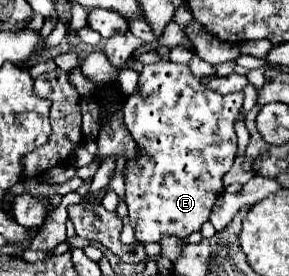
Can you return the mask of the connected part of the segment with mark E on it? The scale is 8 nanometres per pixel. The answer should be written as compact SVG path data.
M159 61L143 67L137 91L123 105L125 126L143 151L137 167L131 173L125 171L129 219L139 243L169 235L185 239L209 221L211 207L223 189L223 175L237 157L235 121L241 111L243 93L223 95L203 87L187 65Z

